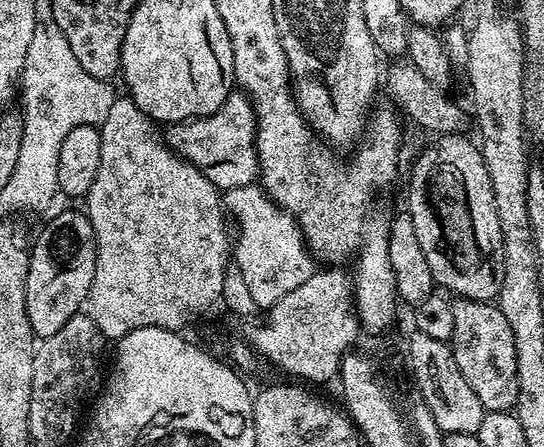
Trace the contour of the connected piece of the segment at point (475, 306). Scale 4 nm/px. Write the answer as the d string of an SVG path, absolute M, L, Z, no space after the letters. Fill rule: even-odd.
M456 298L452 302L453 344L457 369L469 381L469 389L477 393L484 412L511 411L517 401L517 345L513 345L513 329L505 321L505 313L491 301Z

